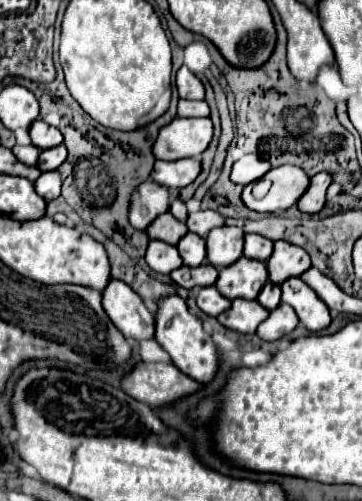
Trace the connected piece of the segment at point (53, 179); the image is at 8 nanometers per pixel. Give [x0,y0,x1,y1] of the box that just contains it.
[35,171,61,201]

